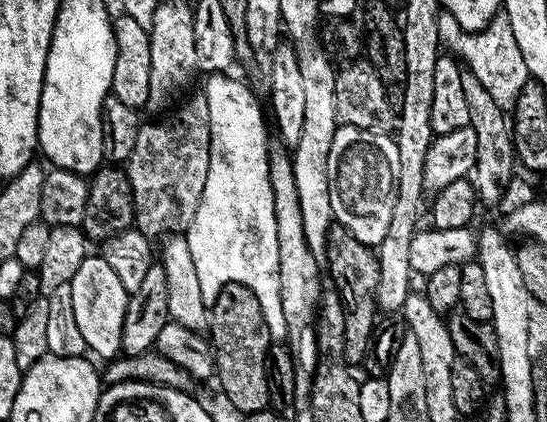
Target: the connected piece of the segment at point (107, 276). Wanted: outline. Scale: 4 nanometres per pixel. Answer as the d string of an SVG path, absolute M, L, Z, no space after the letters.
M99 253L87 254L77 273L73 273L70 284L73 318L77 321L77 329L81 329L81 337L85 337L88 352L92 356L100 355L103 361L116 358L121 351L121 333L129 302L125 285L121 285L121 280L117 278L117 273L111 268L109 261L105 261Z

